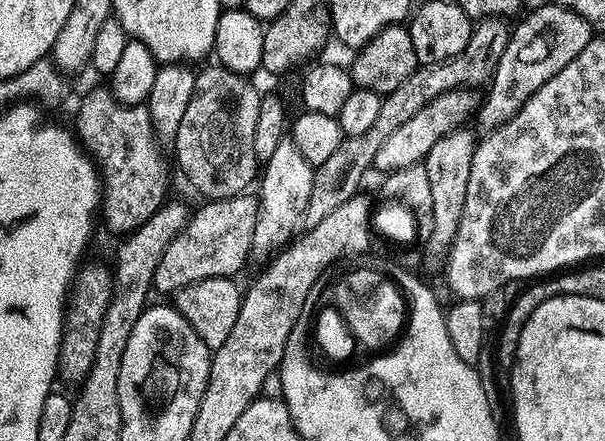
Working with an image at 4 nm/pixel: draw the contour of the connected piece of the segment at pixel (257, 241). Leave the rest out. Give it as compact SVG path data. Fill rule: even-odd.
M284 136L280 147L276 147L272 159L265 161L264 168L260 173L260 184L257 186L259 189L256 189L258 198L256 231L252 238L255 250L274 248L277 250L299 232L298 224L300 226L303 224L308 199L312 196L314 171L315 166L310 165L308 159L304 159L304 155L300 155L293 136ZM261 181L262 186L260 186Z

